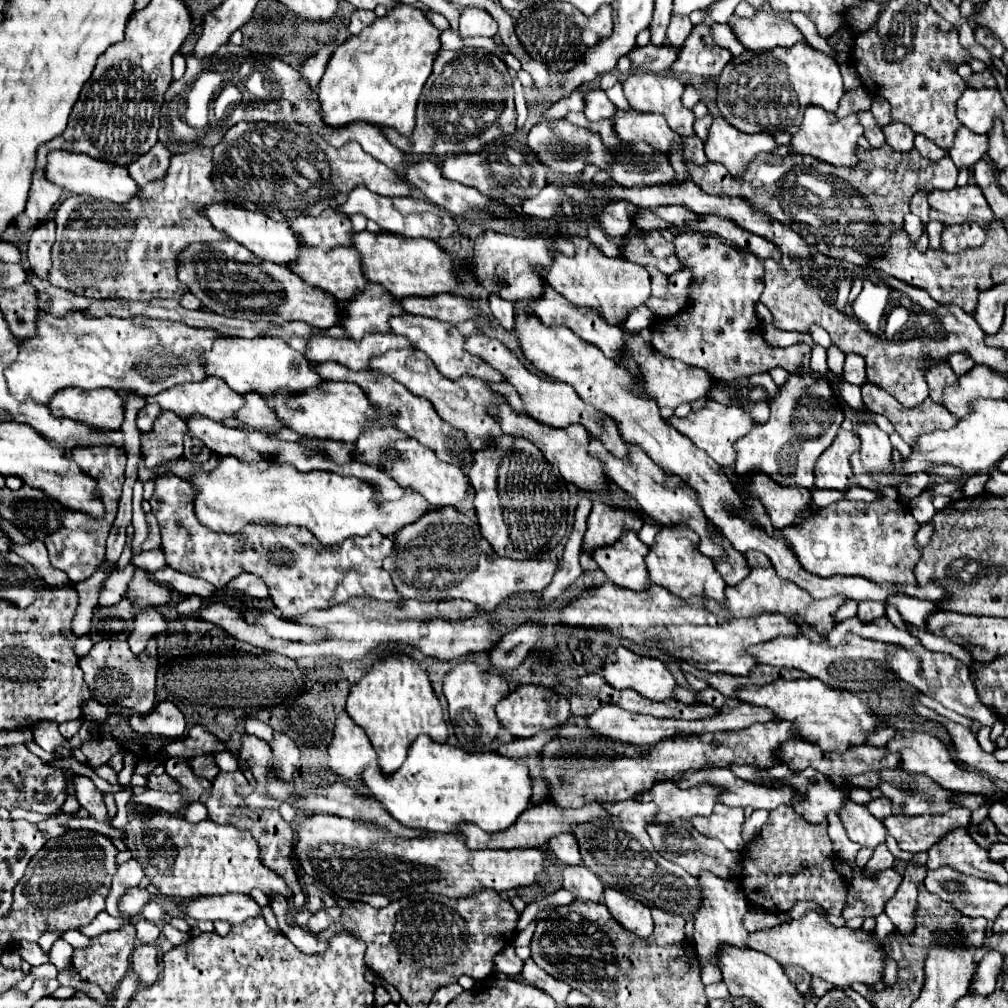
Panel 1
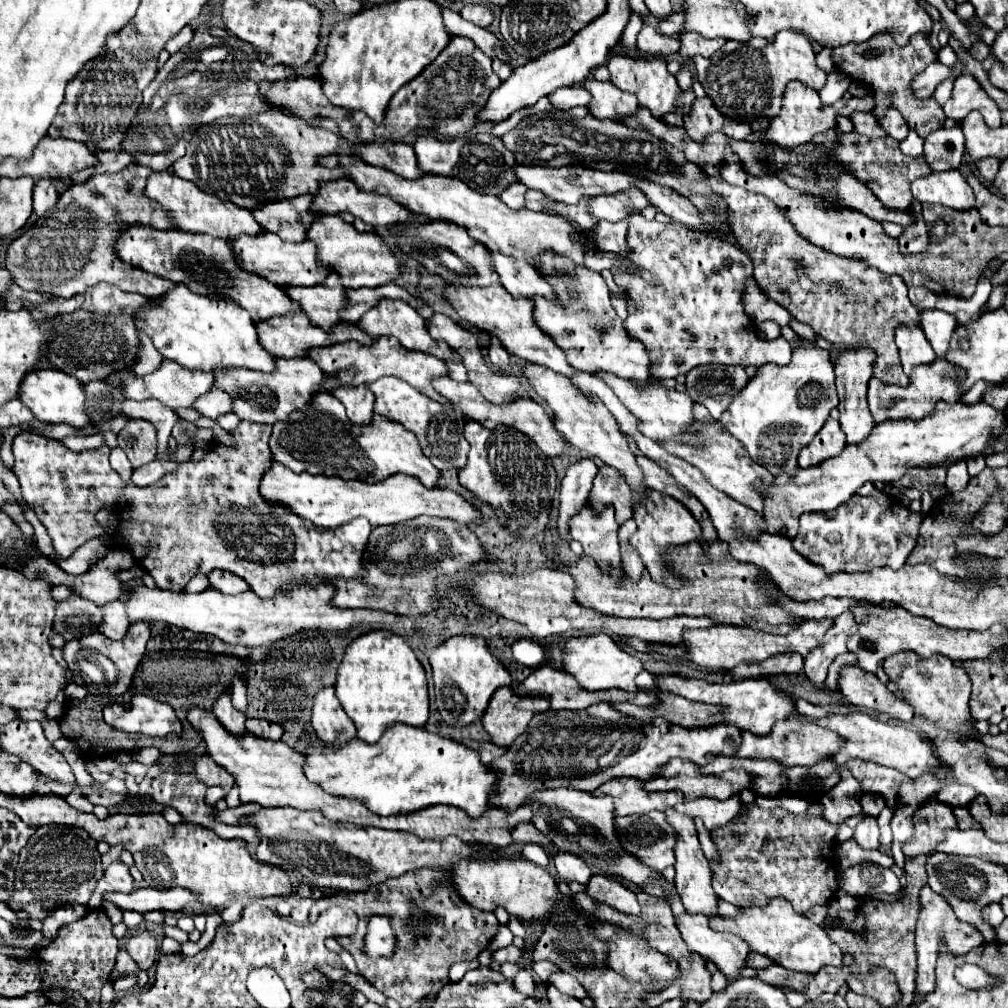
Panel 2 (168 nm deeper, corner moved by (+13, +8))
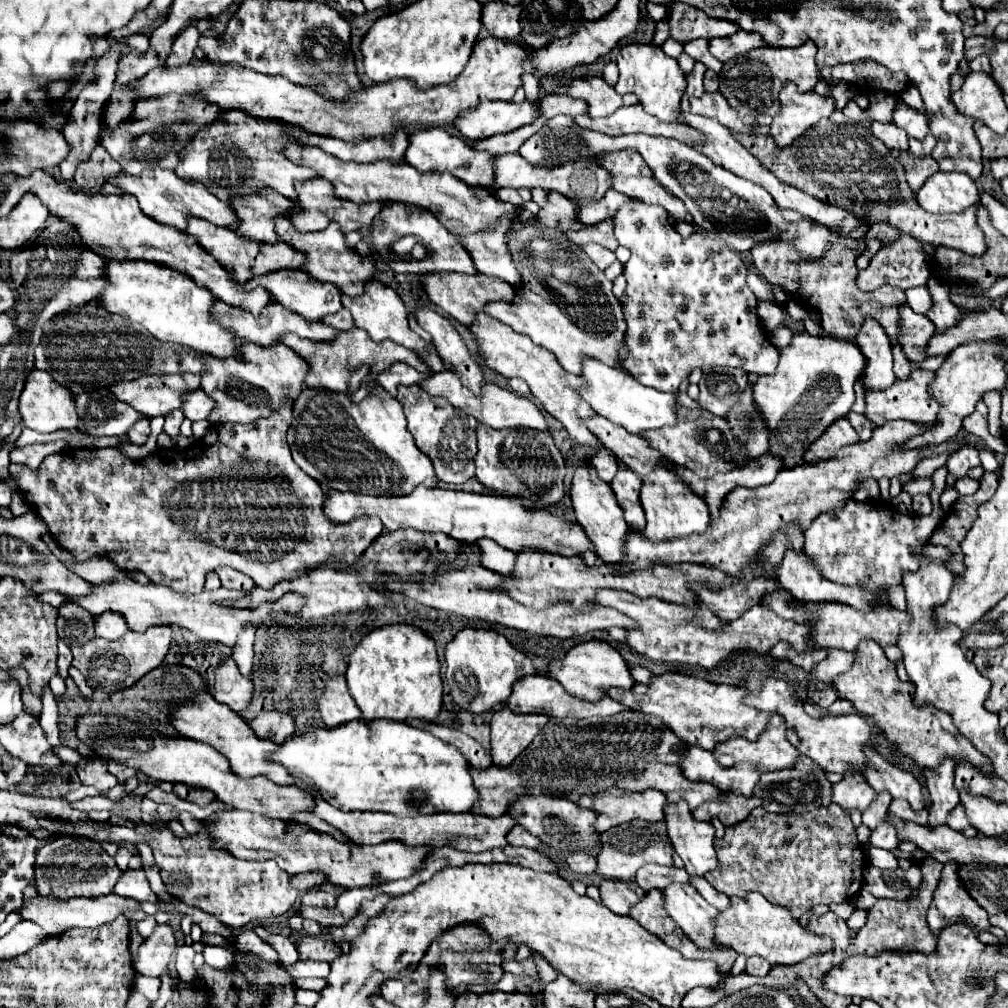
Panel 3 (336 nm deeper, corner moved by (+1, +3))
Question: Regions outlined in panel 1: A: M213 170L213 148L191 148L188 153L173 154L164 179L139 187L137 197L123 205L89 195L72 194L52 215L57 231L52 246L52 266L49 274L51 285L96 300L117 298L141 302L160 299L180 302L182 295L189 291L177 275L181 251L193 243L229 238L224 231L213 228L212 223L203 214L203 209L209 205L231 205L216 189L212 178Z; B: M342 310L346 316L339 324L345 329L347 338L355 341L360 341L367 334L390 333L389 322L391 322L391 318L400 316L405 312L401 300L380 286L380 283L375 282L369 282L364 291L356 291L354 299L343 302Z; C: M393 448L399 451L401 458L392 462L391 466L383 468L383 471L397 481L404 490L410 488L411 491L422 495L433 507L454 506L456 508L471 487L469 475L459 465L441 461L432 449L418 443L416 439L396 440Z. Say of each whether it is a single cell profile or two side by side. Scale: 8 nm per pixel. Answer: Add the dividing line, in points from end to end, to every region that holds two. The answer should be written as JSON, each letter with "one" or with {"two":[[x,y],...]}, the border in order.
{"A":"one","B":"one","C":"one"}

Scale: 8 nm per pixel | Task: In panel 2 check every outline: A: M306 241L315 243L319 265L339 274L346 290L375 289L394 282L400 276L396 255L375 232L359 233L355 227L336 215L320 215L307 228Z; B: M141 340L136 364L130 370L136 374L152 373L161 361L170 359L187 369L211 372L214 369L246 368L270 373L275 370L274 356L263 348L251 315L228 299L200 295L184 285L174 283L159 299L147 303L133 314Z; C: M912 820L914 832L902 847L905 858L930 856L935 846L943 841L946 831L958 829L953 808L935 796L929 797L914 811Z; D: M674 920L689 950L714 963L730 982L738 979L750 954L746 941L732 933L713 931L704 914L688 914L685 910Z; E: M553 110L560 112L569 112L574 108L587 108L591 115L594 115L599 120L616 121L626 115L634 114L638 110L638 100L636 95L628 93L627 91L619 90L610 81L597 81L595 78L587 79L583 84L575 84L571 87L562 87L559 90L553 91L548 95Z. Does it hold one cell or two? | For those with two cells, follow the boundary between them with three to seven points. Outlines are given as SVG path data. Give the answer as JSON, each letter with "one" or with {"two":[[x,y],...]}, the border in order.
{"A":"one","B":{"two":[[138,330],[144,332],[150,338],[154,348],[164,358]]},"C":"one","D":"one","E":{"two":[[582,84],[590,94],[586,104],[587,107]]}}

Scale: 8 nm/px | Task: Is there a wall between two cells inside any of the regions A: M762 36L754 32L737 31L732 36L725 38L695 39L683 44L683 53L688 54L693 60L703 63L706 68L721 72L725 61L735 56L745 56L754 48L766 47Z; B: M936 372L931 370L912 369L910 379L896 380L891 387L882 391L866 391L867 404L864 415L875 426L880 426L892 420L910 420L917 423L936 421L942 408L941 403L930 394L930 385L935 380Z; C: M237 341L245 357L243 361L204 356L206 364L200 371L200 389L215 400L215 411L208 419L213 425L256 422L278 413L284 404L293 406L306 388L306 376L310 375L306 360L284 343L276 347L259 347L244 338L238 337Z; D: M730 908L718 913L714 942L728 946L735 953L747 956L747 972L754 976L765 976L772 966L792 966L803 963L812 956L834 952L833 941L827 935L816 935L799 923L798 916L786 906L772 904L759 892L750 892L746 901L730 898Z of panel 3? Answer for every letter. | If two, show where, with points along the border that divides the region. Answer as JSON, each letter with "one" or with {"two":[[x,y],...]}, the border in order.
{"A":{"two":[[708,41],[707,50],[722,63]]},"B":"one","C":"one","D":{"two":[[747,957],[760,955],[772,965]]}}

